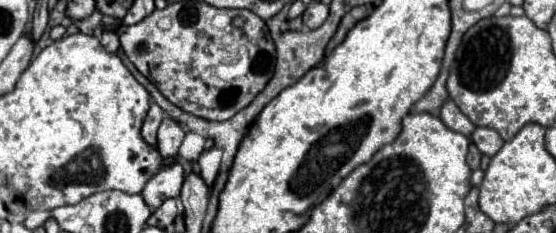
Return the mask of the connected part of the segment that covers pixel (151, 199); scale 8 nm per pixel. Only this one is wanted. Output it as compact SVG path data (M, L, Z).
M180 164L162 168L156 176L152 176L142 190L142 198L148 204L148 208L156 210L164 200L176 198L178 190L182 188L182 178L184 178L184 168Z

